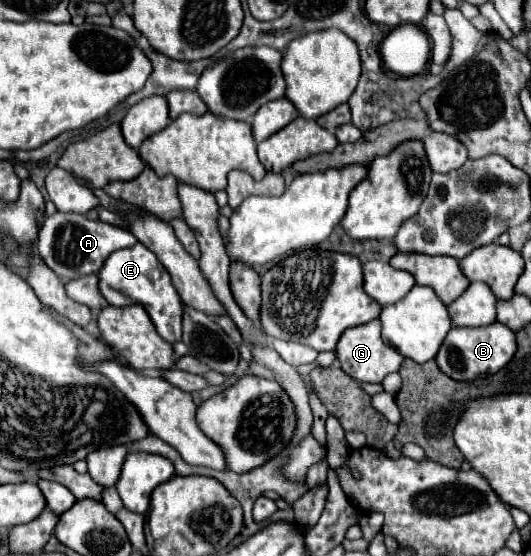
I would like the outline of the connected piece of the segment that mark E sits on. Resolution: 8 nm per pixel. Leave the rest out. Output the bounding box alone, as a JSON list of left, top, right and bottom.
[99,244,183,342]

